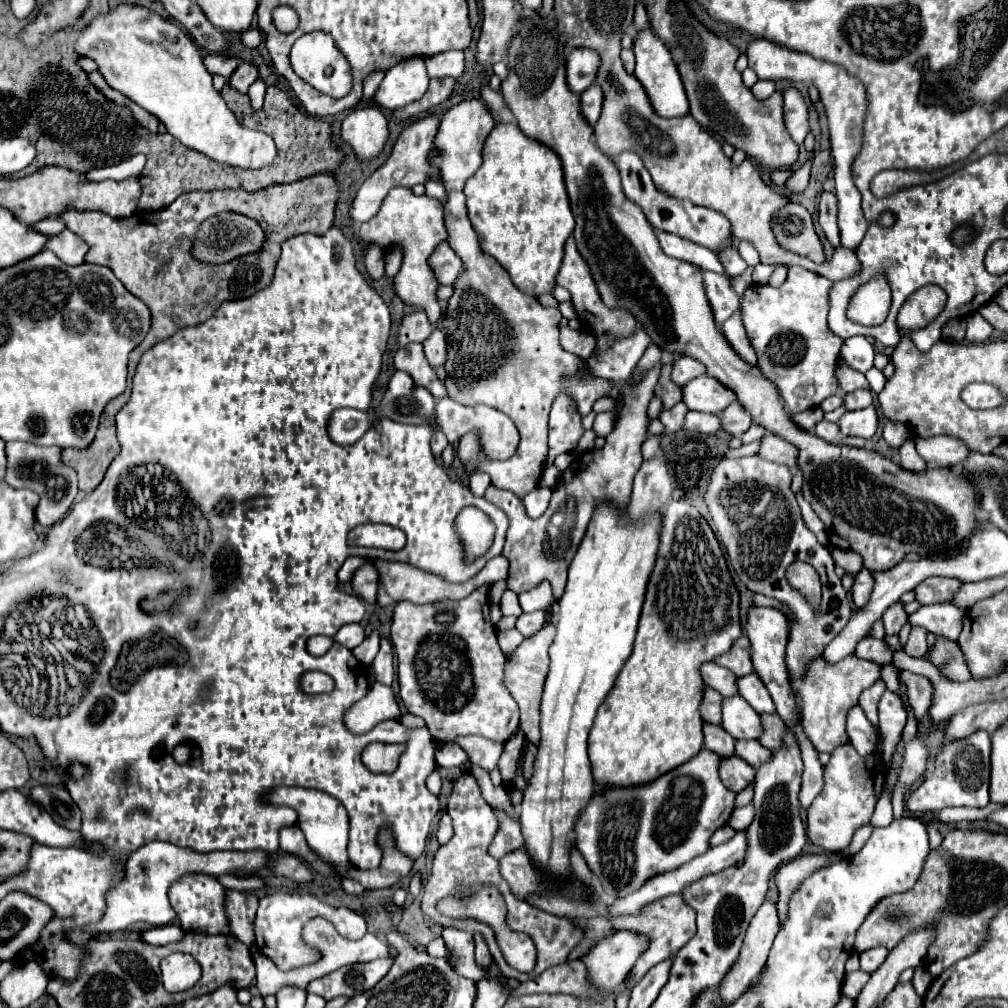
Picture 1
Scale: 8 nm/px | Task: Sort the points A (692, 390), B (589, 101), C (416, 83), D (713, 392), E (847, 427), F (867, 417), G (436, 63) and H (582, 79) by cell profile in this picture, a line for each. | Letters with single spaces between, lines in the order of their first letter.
A D
B
C
E F
G
H

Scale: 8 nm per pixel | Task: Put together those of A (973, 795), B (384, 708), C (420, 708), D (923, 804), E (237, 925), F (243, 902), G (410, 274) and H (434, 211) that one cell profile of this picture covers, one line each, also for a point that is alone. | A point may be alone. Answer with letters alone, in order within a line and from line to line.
A D
B
C
E F
G H

